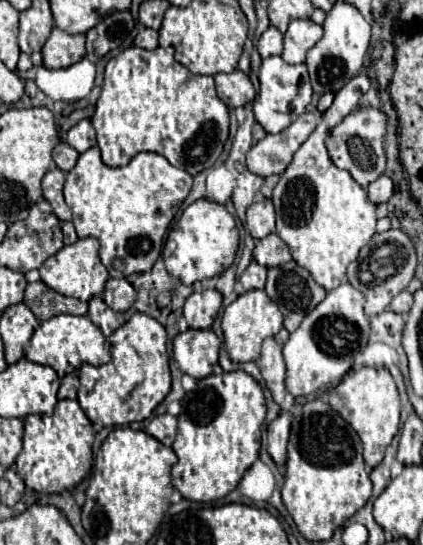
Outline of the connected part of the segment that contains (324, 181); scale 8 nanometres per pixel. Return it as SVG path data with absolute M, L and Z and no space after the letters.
M361 73L335 95L317 129L299 147L291 165L279 177L271 197L277 211L277 235L285 239L295 263L305 267L325 291L331 291L345 281L347 265L357 259L361 247L365 247L375 235L375 205L347 171L333 165L325 149L325 137L329 131L357 107L361 93L367 93L369 87L369 77Z

